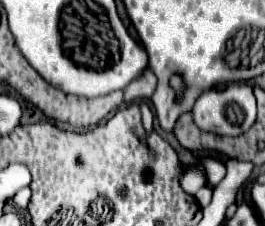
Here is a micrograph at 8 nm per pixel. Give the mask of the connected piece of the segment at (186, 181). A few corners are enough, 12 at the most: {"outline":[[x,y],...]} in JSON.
{"outline":[[204,166],[184,168],[182,188],[196,194],[206,184]]}

